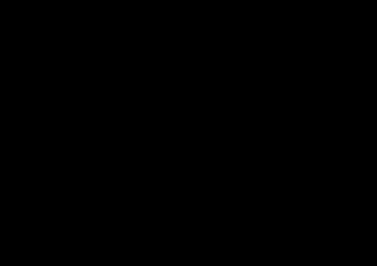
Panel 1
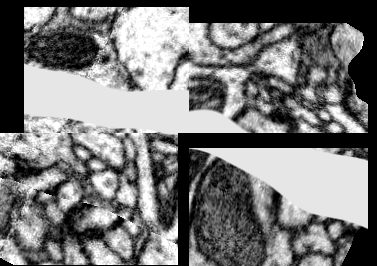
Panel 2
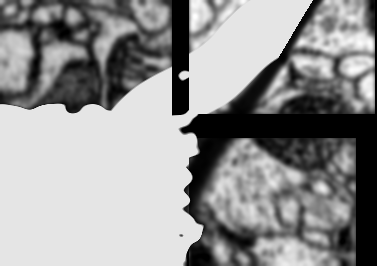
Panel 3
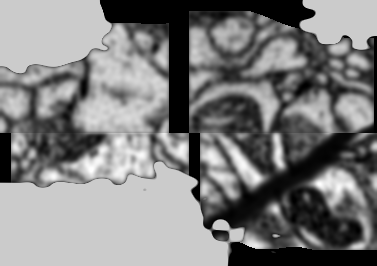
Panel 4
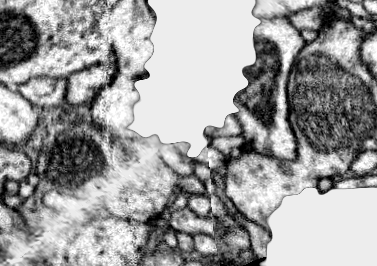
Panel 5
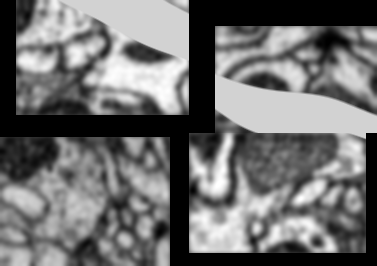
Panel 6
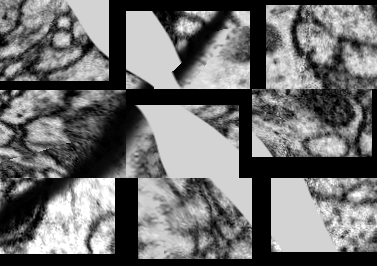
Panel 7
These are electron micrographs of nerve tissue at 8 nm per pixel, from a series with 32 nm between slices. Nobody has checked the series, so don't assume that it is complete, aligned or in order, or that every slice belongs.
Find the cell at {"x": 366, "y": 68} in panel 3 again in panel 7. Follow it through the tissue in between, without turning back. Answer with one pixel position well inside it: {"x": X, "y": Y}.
{"x": 370, "y": 63}

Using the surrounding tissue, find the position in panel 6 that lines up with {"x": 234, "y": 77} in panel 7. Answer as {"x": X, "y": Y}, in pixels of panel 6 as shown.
{"x": 146, "y": 74}

